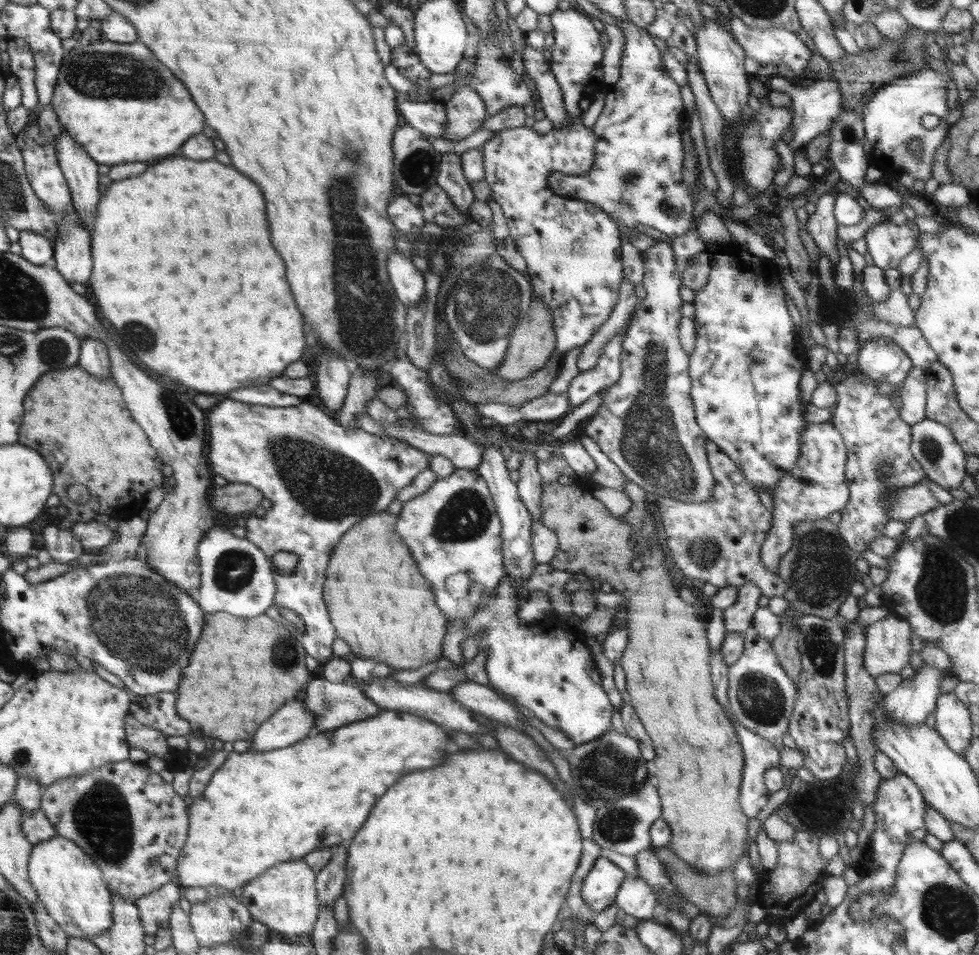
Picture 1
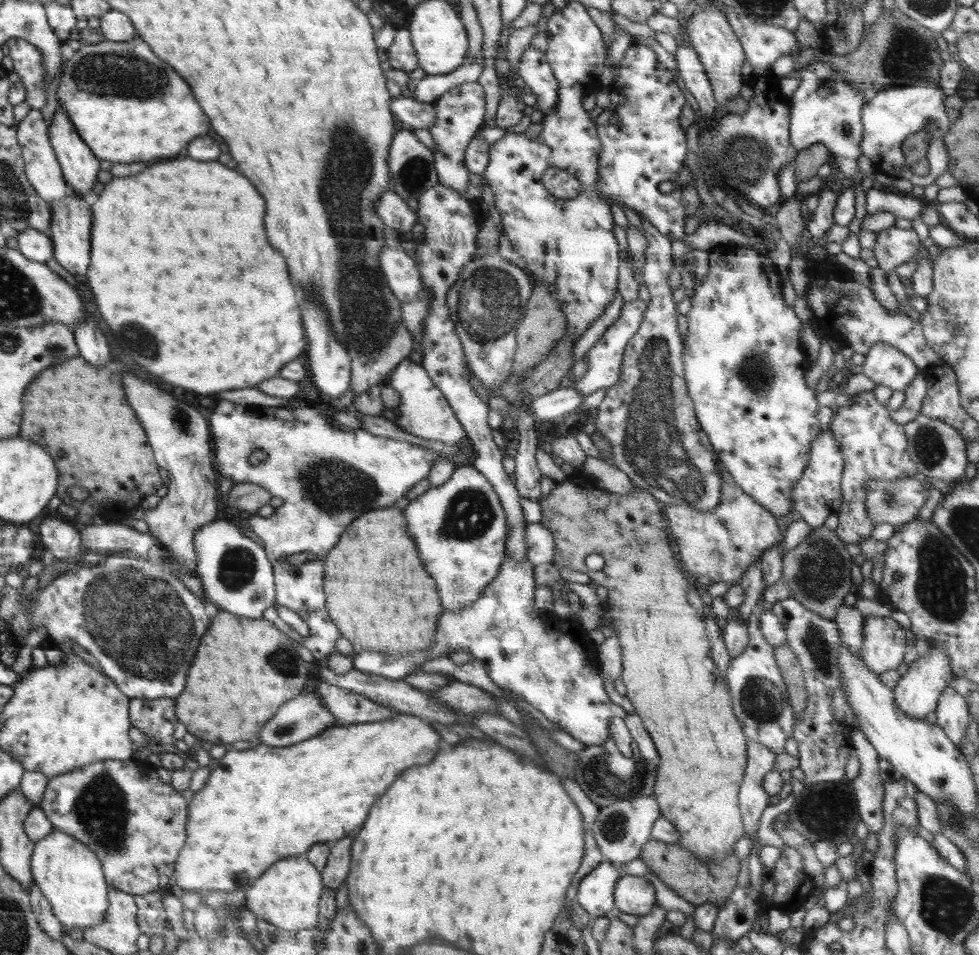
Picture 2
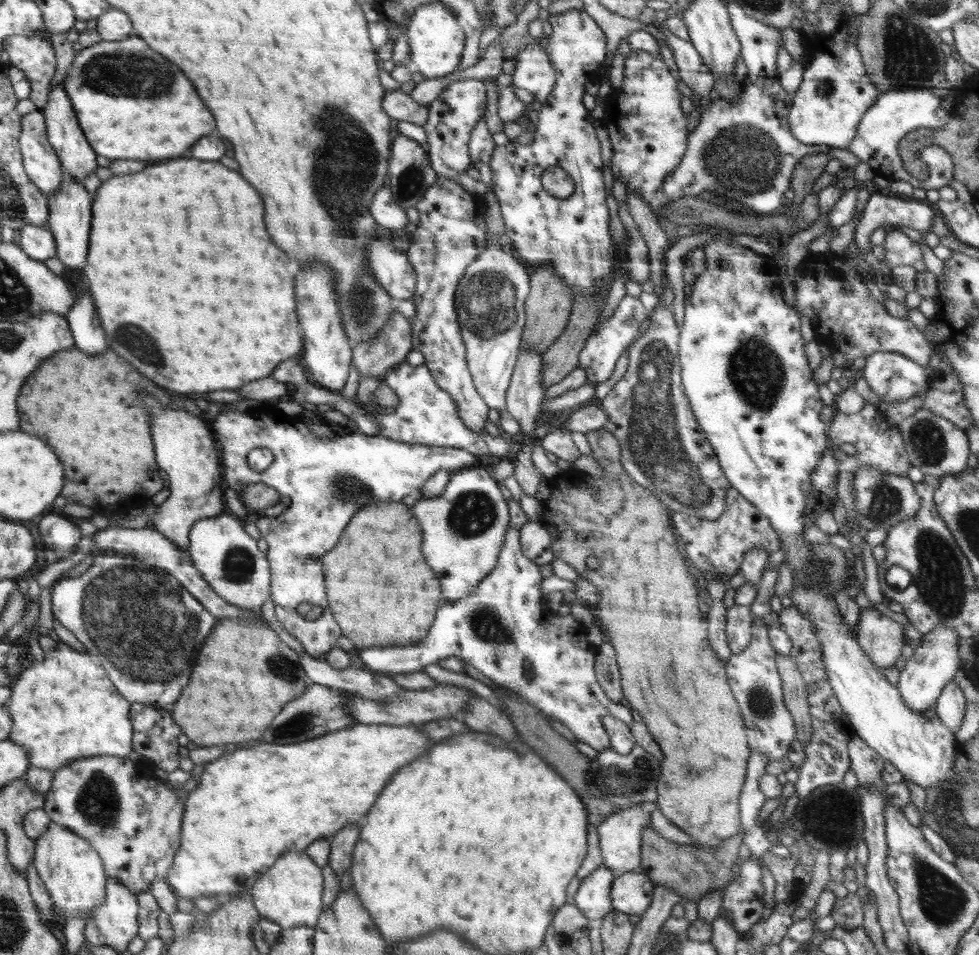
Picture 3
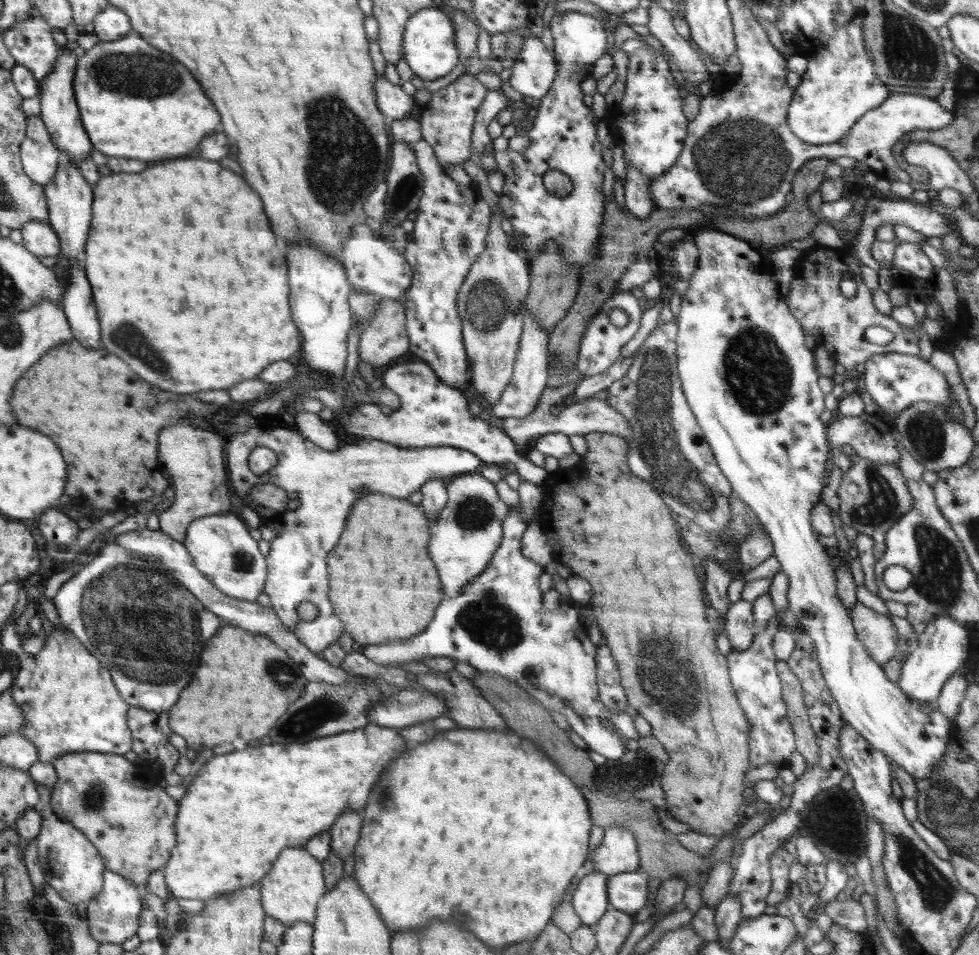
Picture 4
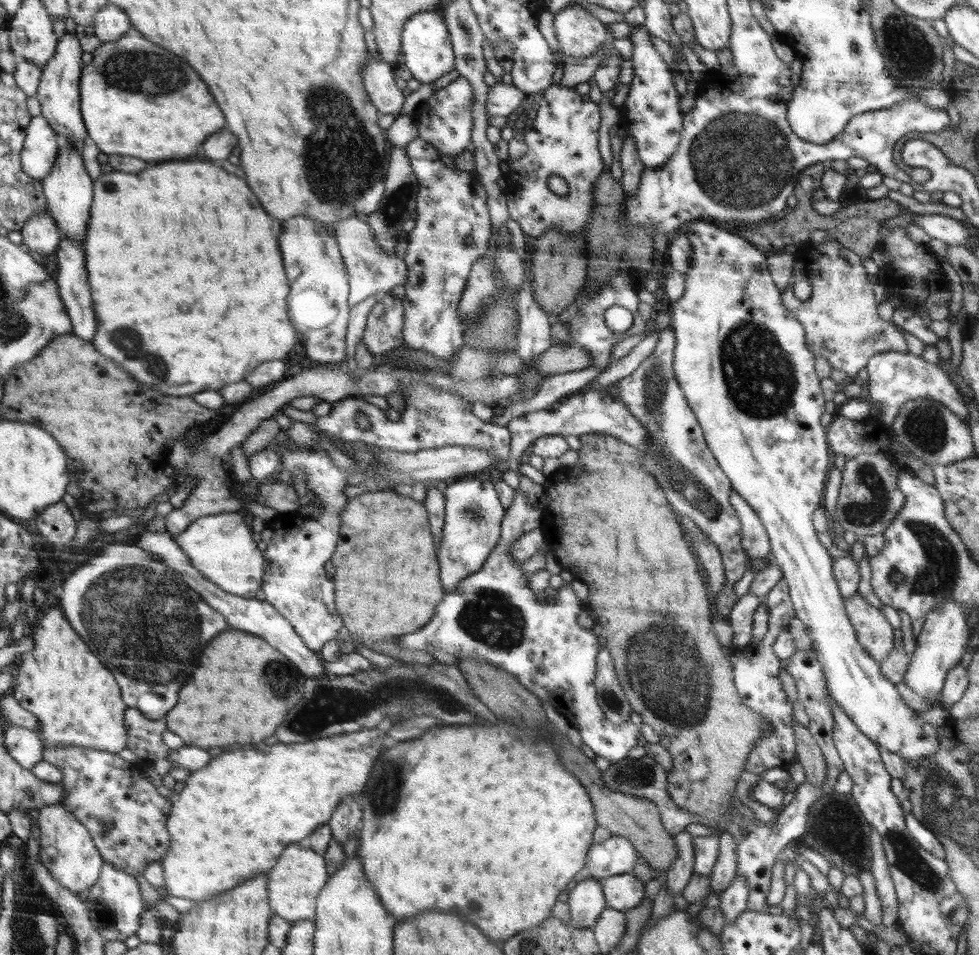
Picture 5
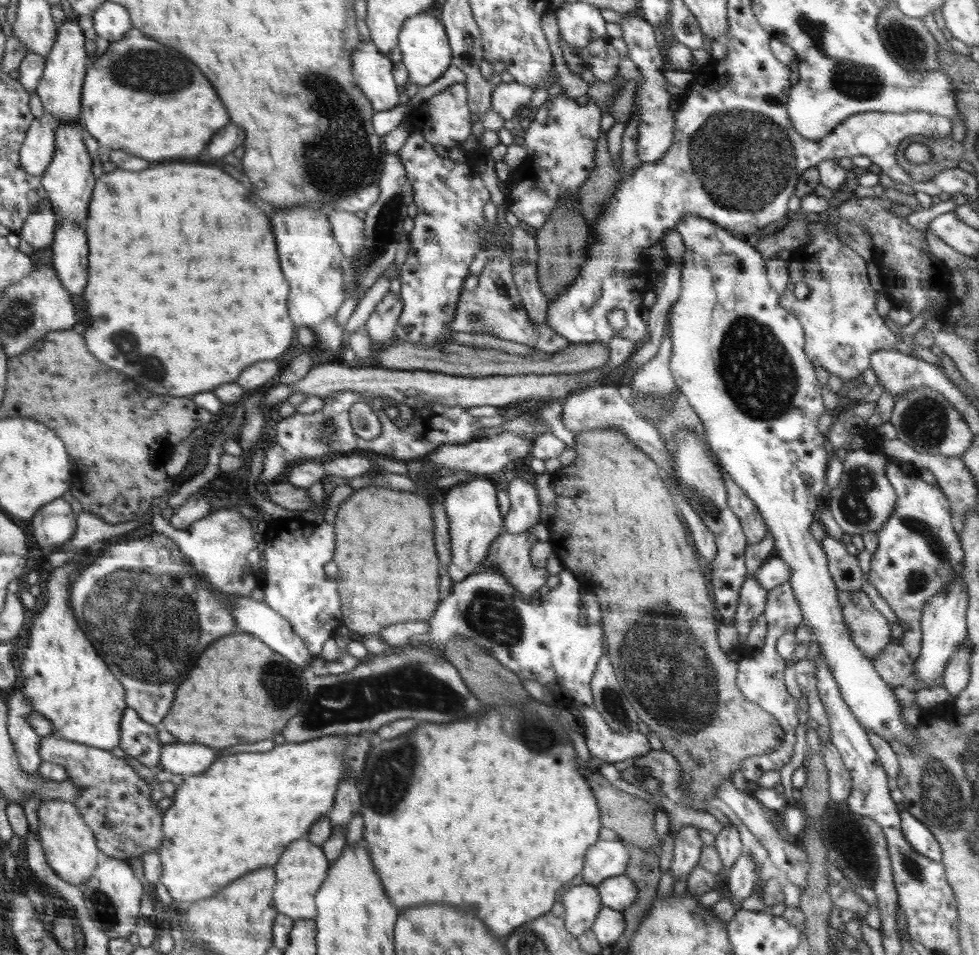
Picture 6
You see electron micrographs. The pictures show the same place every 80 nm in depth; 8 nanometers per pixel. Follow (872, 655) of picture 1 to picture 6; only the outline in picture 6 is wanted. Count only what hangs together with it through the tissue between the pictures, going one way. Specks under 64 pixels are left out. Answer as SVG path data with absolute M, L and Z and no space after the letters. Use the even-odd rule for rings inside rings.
M861 589L853 590L852 592L838 591L837 599L841 606L841 612L844 615L845 623L852 633L852 642L854 646L869 658L878 656L886 649L888 643L892 642L890 623L874 607L868 595Z

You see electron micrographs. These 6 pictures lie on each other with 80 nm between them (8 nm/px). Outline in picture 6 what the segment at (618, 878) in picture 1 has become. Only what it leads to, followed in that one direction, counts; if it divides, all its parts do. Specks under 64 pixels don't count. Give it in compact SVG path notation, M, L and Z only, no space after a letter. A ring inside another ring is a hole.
M588 883L566 887L560 904L564 906L564 926L570 934L577 937L594 924L603 906L598 894L596 886Z

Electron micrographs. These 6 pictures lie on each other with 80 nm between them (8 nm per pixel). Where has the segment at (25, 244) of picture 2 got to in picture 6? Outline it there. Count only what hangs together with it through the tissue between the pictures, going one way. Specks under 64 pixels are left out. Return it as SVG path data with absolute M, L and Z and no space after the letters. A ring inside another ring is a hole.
M45 199L37 211L28 216L18 235L35 249L50 248L55 240L57 226L58 218L52 204Z

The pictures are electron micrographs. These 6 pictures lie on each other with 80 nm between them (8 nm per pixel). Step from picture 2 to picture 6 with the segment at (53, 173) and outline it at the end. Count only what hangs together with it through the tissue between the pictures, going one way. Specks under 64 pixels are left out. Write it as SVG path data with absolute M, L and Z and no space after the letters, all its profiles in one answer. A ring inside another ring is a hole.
M45 112L42 117L35 118L34 122L31 123L30 130L27 131L26 141L19 152L19 162L32 176L42 176L54 159L55 147L57 146L55 140L56 126L57 120Z

